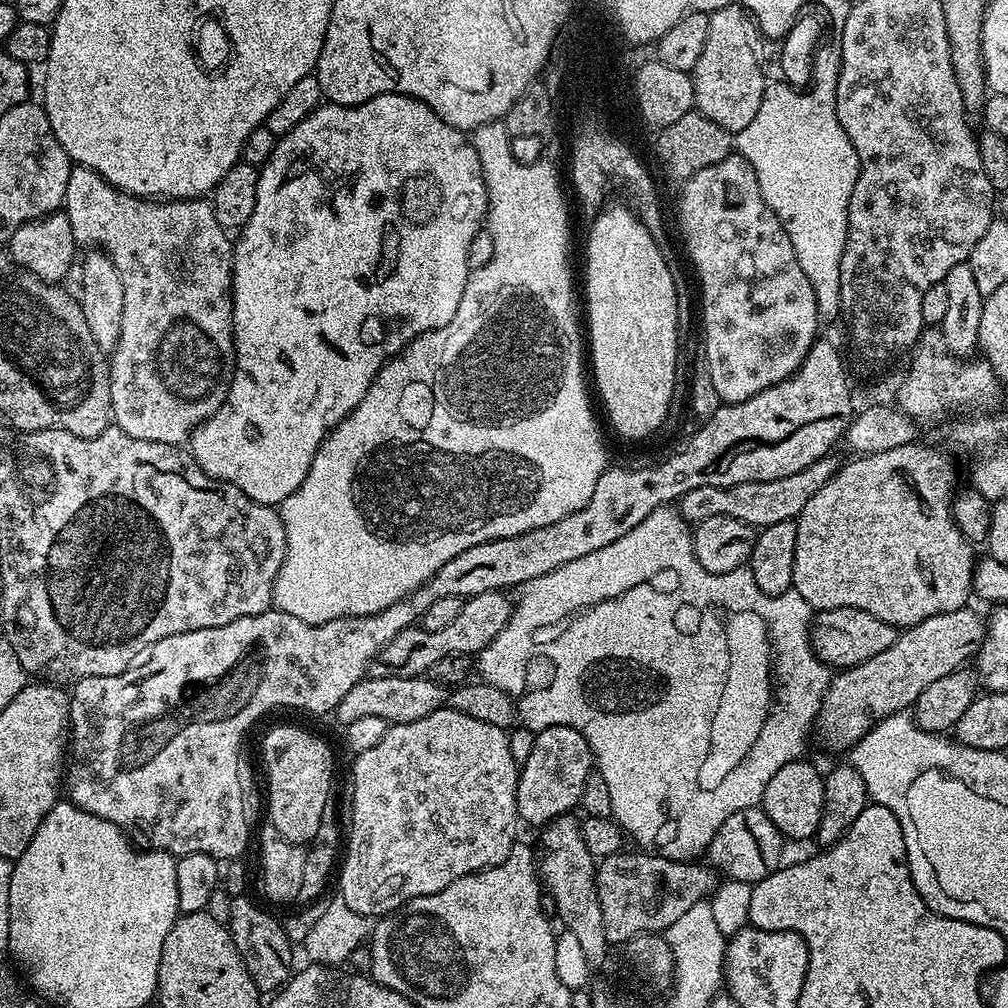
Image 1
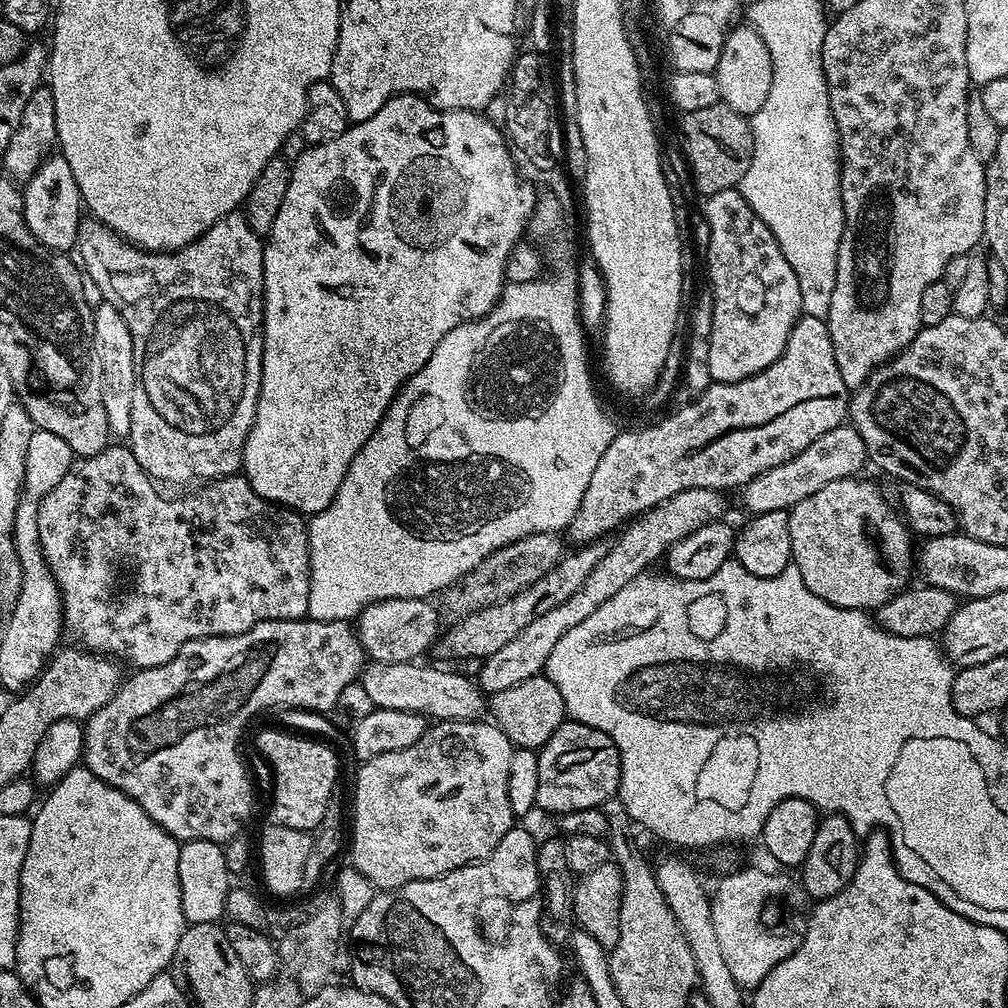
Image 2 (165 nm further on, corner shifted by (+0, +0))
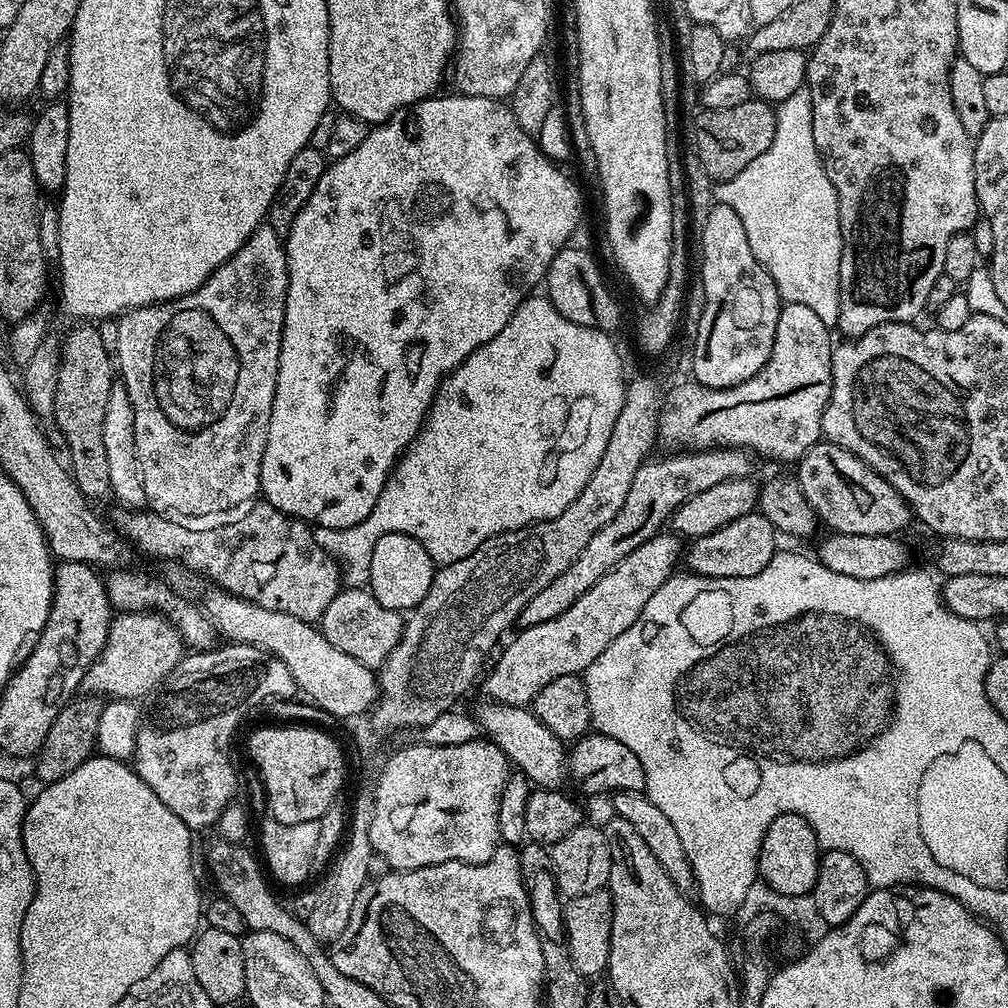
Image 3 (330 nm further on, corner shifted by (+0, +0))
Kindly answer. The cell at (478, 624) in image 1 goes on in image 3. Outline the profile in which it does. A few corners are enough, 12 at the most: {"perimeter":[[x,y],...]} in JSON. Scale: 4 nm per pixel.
{"perimeter":[[722,448],[649,459],[622,510],[520,611],[558,618],[694,494],[747,477]]}

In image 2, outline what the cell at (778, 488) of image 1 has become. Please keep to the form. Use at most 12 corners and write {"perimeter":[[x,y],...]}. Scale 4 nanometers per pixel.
{"perimeter":[[692,487],[635,517],[566,602],[483,659],[491,696],[539,675],[584,622],[670,546],[728,508]]}

